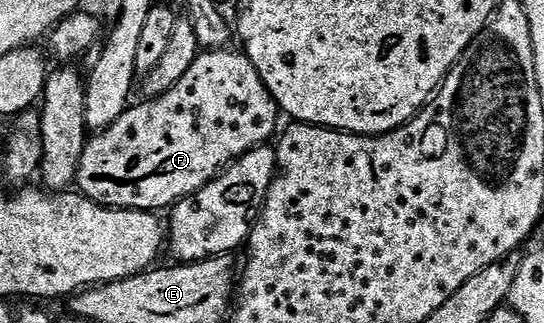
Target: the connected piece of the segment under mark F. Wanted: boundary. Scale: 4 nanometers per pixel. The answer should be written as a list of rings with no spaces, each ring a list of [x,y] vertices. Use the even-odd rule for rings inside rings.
[[[202,50],[197,56],[195,65],[191,65],[191,69],[187,69],[187,73],[183,73],[181,80],[170,91],[164,91],[156,99],[140,101],[141,103],[134,102],[132,105],[126,107],[125,112],[112,125],[102,131],[90,134],[86,138],[83,155],[79,157],[77,182],[75,184],[76,190],[80,194],[86,195],[91,201],[98,203],[100,207],[115,207],[123,211],[148,211],[150,213],[157,213],[160,212],[160,207],[165,207],[164,209],[172,208],[174,203],[187,198],[189,195],[194,195],[199,189],[203,189],[203,185],[207,185],[212,179],[217,178],[223,168],[228,164],[234,163],[240,155],[246,155],[247,152],[253,151],[257,147],[266,146],[279,131],[279,126],[277,127],[277,115],[279,116],[277,102],[271,97],[267,85],[263,85],[263,77],[259,77],[255,65],[251,65],[251,61],[245,55],[244,50],[229,50]]]

